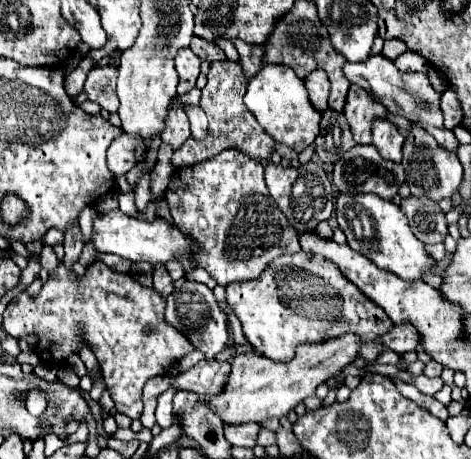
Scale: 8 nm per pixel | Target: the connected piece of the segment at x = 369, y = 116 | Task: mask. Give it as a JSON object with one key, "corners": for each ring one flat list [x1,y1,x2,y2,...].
{"corners":[[359,86,349,88,343,114,351,126,357,144,371,144,371,124,379,118,387,118,385,106,381,106,373,96,369,96]]}

